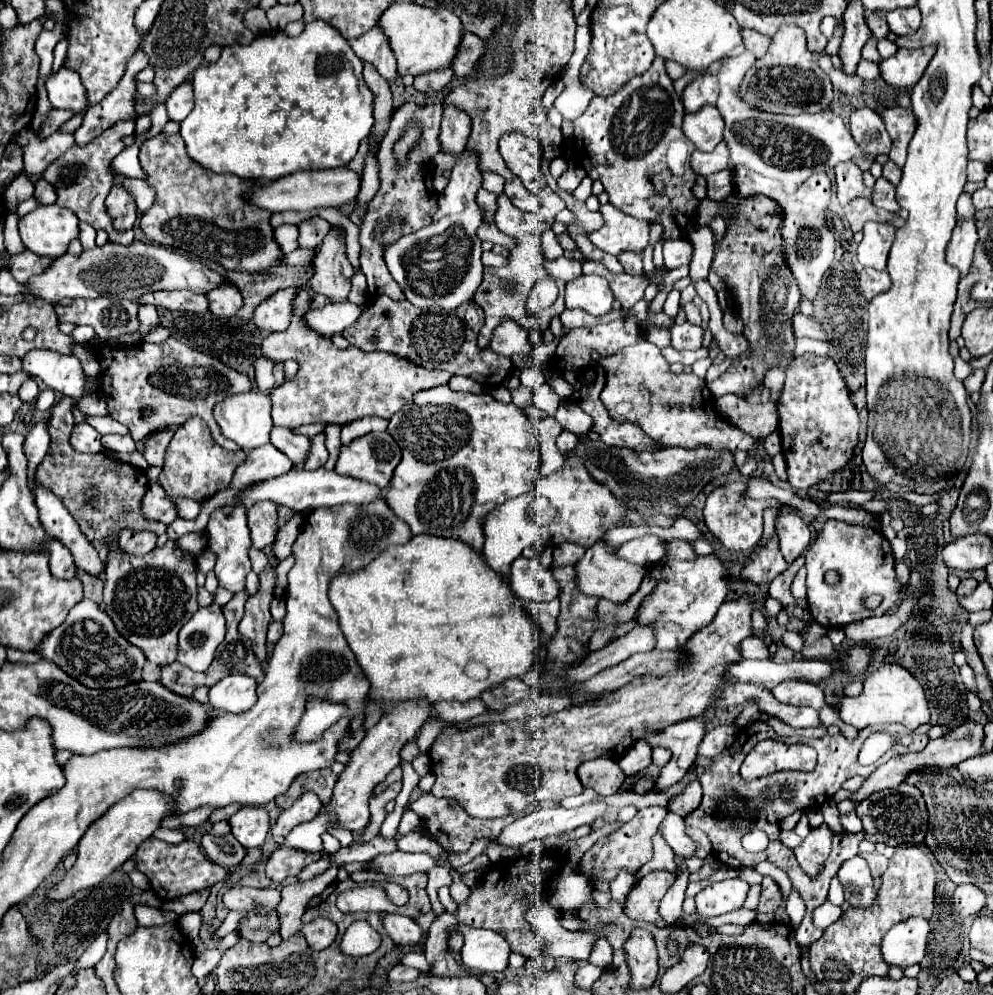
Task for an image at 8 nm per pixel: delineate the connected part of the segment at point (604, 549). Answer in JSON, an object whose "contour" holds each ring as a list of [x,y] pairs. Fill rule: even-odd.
{"contour":[[[603,540],[595,542],[585,550],[585,556],[575,564],[575,584],[583,594],[607,598],[611,602],[625,602],[633,592],[637,592],[645,570],[641,566],[635,566],[623,558],[619,558],[615,546],[605,544]]]}

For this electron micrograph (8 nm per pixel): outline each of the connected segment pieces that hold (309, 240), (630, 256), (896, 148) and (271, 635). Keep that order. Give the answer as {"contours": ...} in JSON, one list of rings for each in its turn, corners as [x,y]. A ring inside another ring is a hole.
{"contours":[[[[311,216],[303,220],[299,226],[299,246],[301,248],[317,248],[325,234],[331,230],[331,224],[319,216]]],[[[621,252],[619,262],[623,264],[627,274],[643,274],[643,264],[641,264],[641,254],[637,252]]],[[[893,106],[893,108],[885,108],[881,114],[881,120],[887,126],[887,132],[891,134],[892,146],[889,152],[889,158],[901,168],[905,164],[907,158],[907,146],[911,140],[911,134],[915,132],[915,120],[909,108],[901,108],[901,106]]],[[[271,622],[269,632],[267,632],[267,648],[273,648],[275,642],[281,638],[281,634],[283,634],[283,624],[281,622]]]]}

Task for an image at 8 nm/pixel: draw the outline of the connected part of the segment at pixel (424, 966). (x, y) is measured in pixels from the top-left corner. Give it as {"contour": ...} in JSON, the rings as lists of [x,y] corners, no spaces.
{"contour":[[[410,952],[402,958],[401,963],[405,964],[405,966],[417,968],[424,973],[429,973],[430,970],[430,965],[423,953]]]}

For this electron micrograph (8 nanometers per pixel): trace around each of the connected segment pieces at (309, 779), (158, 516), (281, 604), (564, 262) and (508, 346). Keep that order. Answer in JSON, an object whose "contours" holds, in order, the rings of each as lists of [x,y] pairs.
{"contours":[[[[323,768],[323,770],[315,770],[315,772],[307,772],[307,774],[301,774],[297,776],[289,790],[279,794],[275,798],[275,802],[281,806],[281,808],[289,808],[303,792],[315,792],[319,796],[319,800],[323,804],[327,804],[331,800],[331,790],[337,782],[337,774],[331,772],[331,768]]],[[[157,482],[149,484],[147,496],[143,498],[143,512],[147,514],[147,518],[159,520],[165,524],[171,524],[173,520],[179,518],[175,502],[167,496],[167,492]]],[[[275,598],[271,602],[270,613],[274,621],[282,621],[286,615],[285,600]]],[[[561,256],[555,262],[545,264],[545,268],[547,268],[551,278],[559,278],[559,280],[565,280],[565,282],[571,282],[571,280],[581,276],[581,262],[567,258],[567,256]]],[[[515,322],[499,324],[499,328],[495,328],[495,332],[493,332],[489,348],[495,350],[497,354],[503,354],[503,356],[529,354],[531,344],[527,342],[527,332],[523,330],[523,336],[521,336],[519,330],[523,330],[523,328],[519,324],[515,324]]]]}

